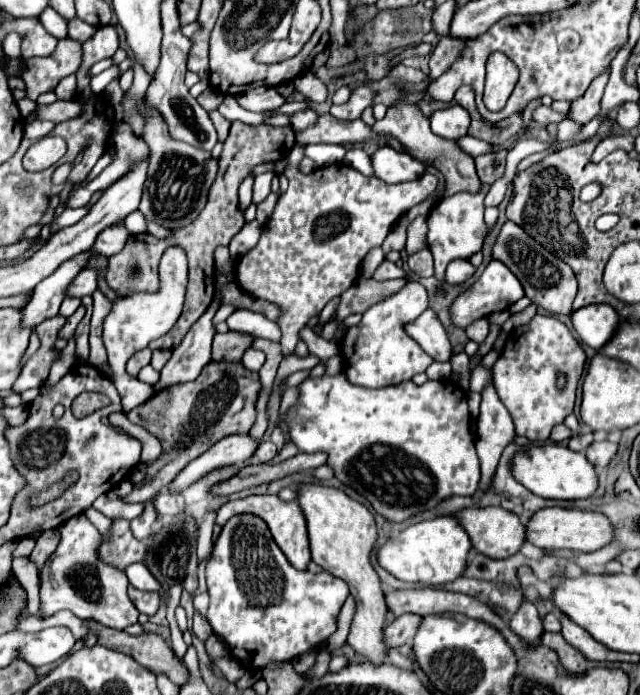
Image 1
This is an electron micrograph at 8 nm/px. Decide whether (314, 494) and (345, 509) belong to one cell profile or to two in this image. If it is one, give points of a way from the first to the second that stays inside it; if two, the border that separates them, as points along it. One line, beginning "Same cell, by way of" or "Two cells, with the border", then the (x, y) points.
Same cell, by way of (336, 510)

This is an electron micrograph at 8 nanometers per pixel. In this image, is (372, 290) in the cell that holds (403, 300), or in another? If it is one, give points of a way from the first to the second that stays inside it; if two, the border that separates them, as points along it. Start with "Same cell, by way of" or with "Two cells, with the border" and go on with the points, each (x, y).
Two cells, with the border (362, 315), (371, 306), (402, 290), (408, 281)

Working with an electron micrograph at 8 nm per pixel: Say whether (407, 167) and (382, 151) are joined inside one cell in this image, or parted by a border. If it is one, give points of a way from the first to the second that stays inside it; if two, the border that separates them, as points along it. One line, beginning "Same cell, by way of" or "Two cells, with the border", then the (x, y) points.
Same cell, by way of (405, 173)

